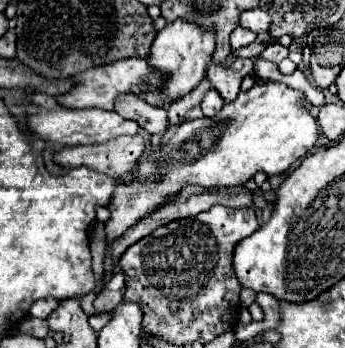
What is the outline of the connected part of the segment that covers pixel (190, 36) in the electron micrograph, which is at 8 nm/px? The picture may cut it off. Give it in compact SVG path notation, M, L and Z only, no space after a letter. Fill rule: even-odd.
M177 18L169 22L163 30L159 30L151 46L149 62L153 68L167 74L163 92L167 96L173 96L173 100L191 92L205 78L205 70L207 70L207 64L211 62L213 50L215 50L215 28L213 26L203 28L195 22L189 22L187 18Z

